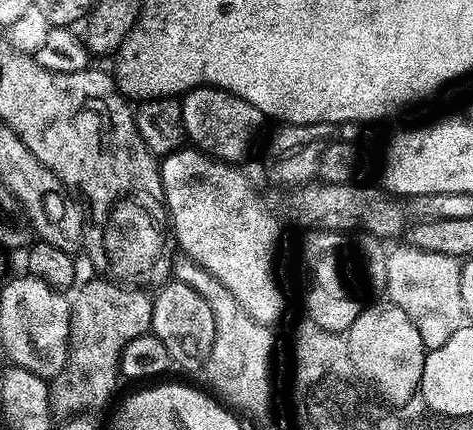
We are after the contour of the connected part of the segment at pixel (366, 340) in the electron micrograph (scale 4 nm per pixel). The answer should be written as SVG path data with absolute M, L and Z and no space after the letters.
M388 302L370 304L349 327L347 339L351 358L358 370L365 371L369 377L374 376L382 387L390 391L393 399L408 403L412 401L412 396L418 395L427 349L419 330L415 328L415 322L411 322L411 318L407 318L399 306Z

